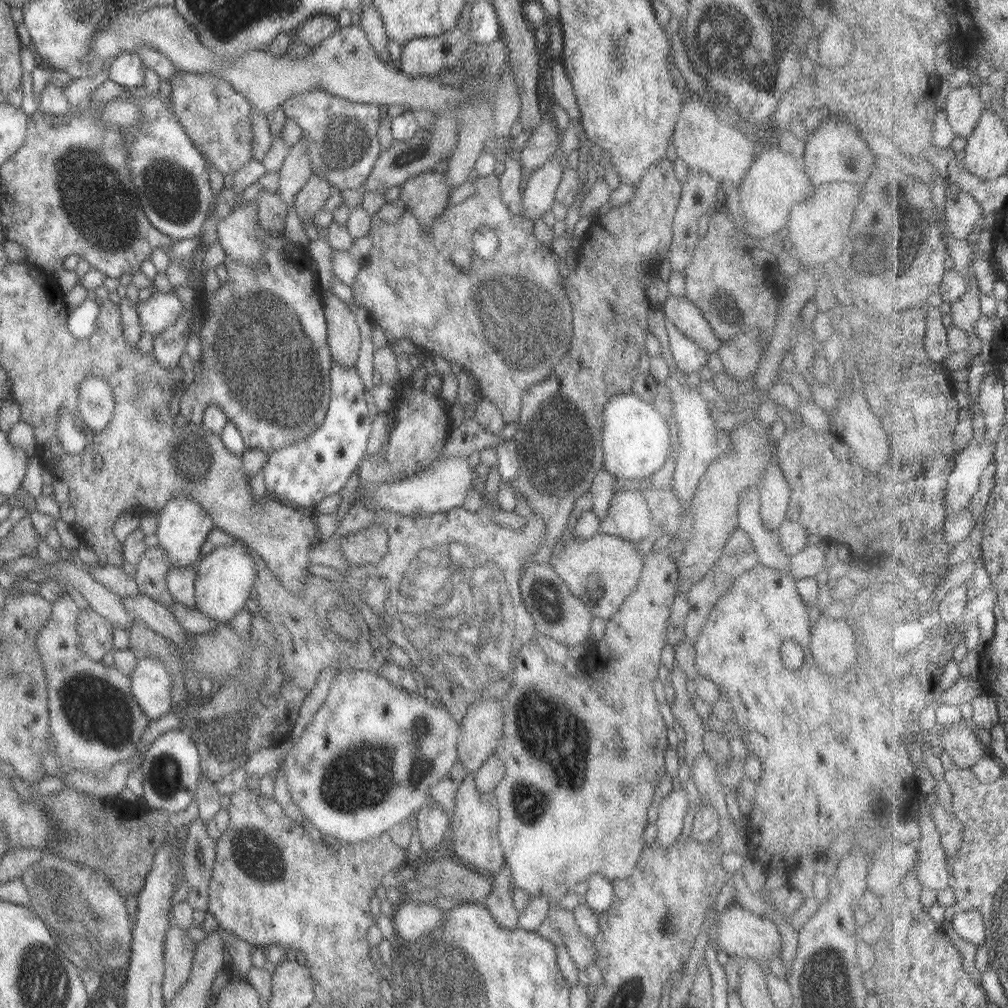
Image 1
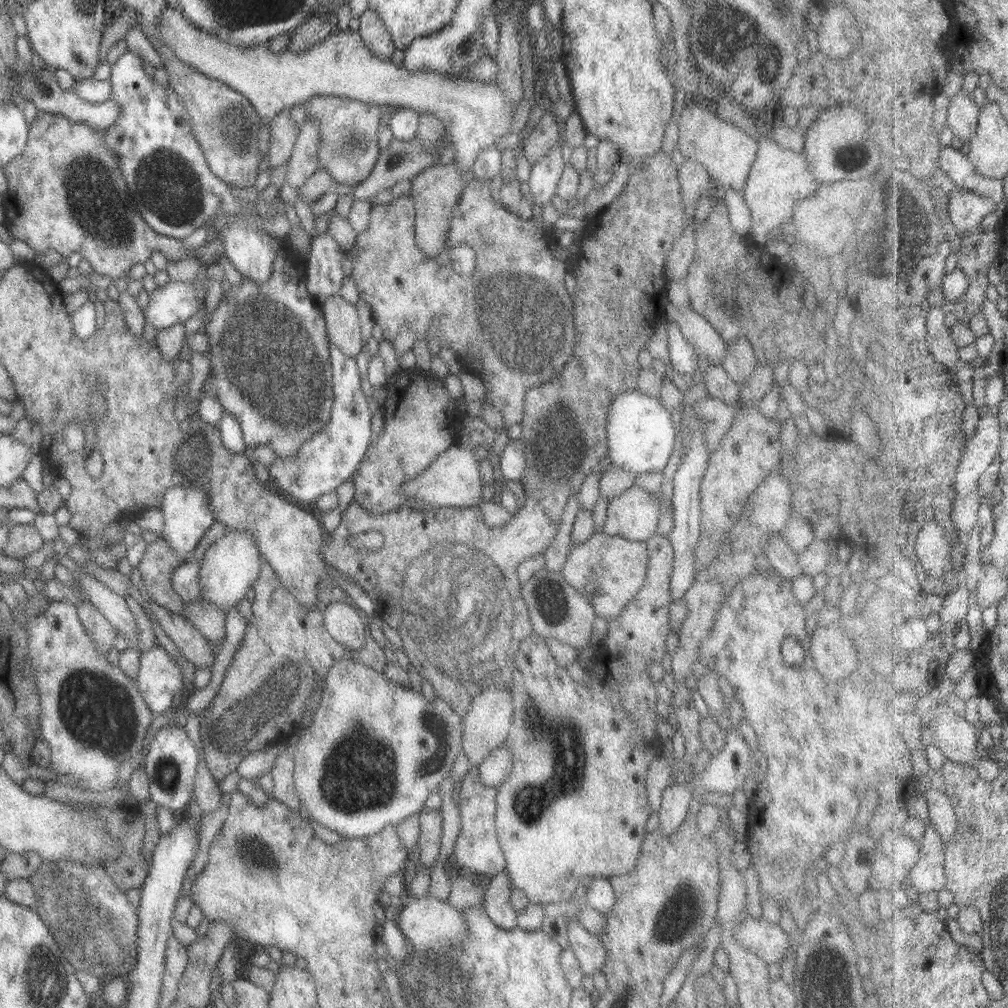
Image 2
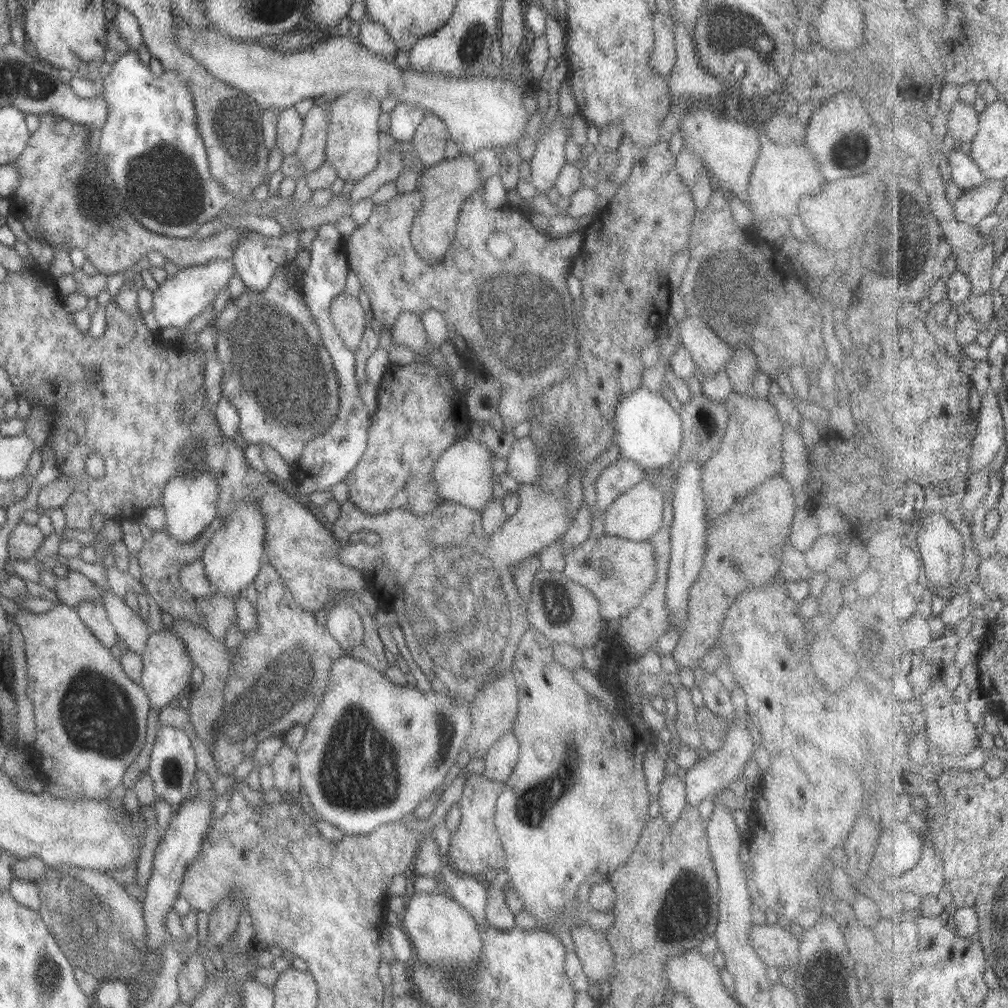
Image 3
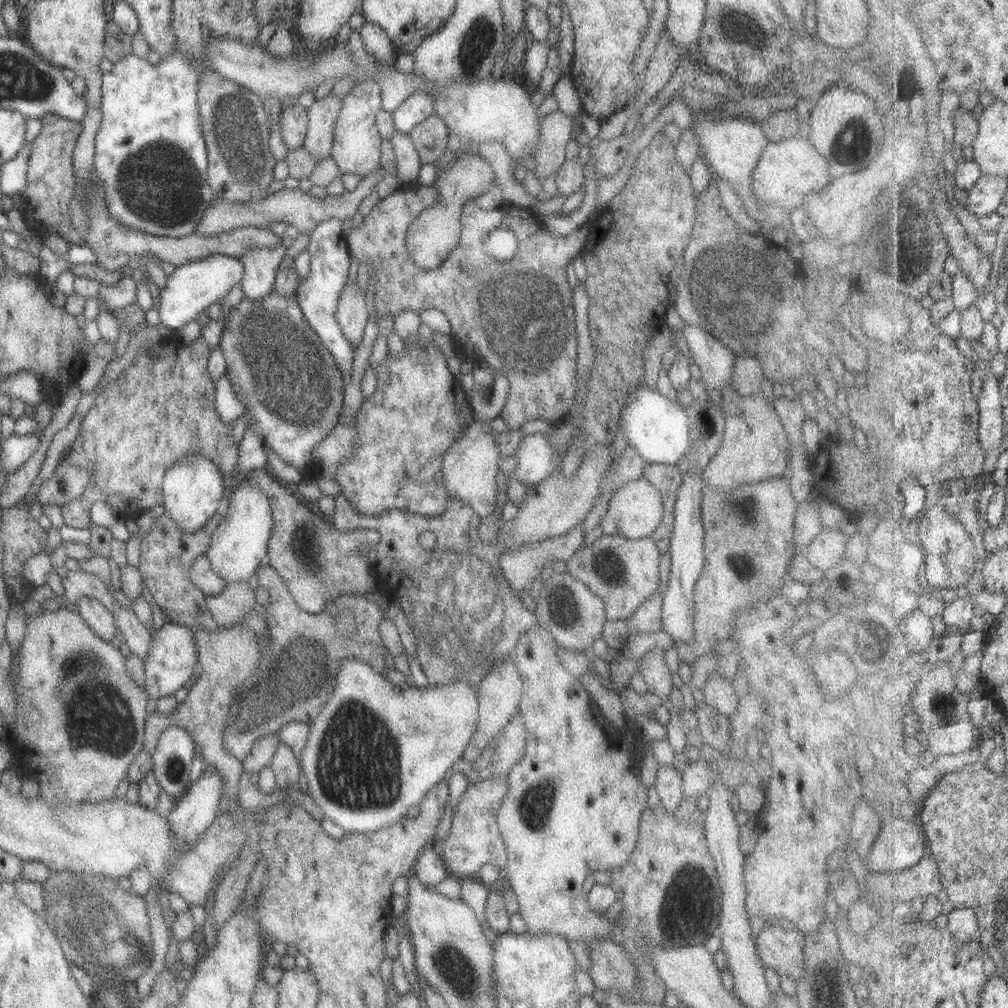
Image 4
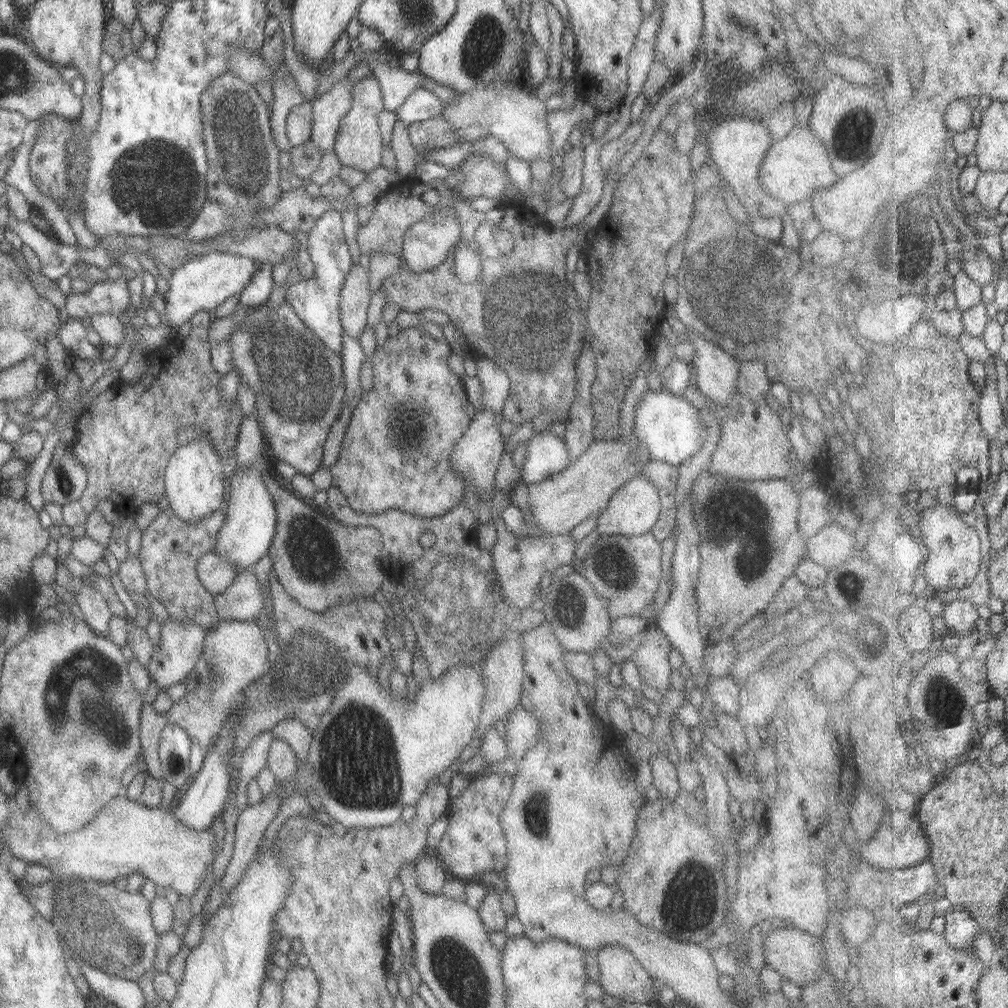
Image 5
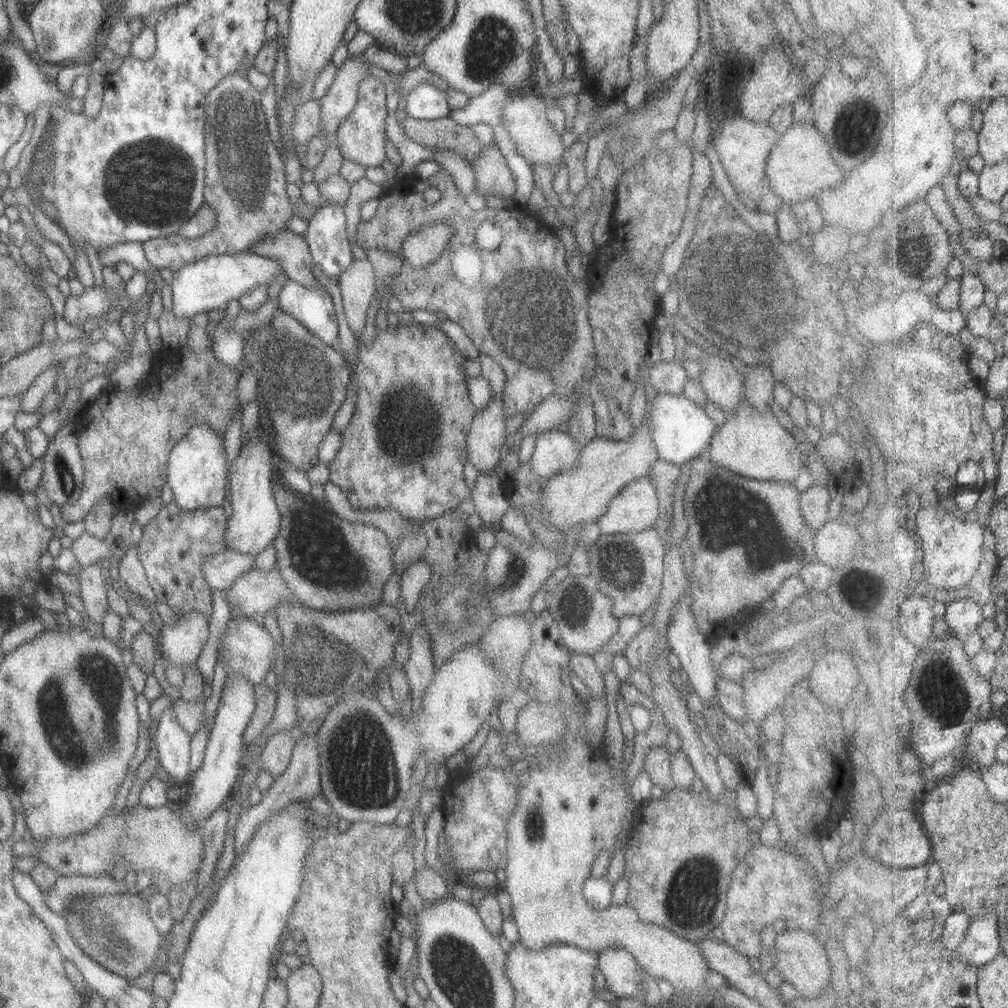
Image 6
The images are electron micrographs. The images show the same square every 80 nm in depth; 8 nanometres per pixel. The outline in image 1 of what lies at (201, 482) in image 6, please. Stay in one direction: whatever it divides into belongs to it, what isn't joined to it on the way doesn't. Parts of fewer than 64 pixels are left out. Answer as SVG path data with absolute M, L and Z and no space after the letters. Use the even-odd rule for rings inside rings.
M182 497L169 499L165 506L156 512L157 524L155 527L155 538L157 538L156 547L160 548L171 568L189 568L195 567L200 559L200 548L203 541L212 529L211 519L206 512L199 508L199 505Z

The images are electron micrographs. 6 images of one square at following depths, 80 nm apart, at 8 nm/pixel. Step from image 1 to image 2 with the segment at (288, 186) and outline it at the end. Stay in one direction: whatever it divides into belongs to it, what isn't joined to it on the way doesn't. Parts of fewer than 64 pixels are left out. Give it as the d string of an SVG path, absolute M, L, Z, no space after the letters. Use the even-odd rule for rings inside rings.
M306 119L297 130L295 142L286 158L284 182L299 188L318 169L316 150L317 127L312 120Z

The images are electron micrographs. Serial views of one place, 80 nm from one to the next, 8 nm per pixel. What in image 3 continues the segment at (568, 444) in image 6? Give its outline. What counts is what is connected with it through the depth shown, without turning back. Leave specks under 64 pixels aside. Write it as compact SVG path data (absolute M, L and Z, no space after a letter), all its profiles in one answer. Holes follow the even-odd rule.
M530 438L515 439L511 443L505 460L505 474L519 485L533 484L538 474L538 456Z

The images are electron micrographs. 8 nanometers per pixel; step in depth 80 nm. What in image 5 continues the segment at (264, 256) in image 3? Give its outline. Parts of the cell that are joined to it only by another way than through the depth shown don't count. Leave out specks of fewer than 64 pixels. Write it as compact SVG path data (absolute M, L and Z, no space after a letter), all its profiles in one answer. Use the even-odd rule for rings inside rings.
M257 261L257 268L253 270L249 282L238 294L241 307L256 307L267 301L272 293L271 266L269 262Z

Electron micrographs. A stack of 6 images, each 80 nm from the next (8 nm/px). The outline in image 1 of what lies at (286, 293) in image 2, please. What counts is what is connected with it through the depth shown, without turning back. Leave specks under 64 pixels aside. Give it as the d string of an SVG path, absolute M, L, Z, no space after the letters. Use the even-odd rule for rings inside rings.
M258 226L257 235L259 235L259 241L261 241L261 255L263 255L259 258L259 264L249 268L249 265L239 264L239 262L235 262L235 260L231 260L225 255L224 263L227 271L227 280L219 284L219 289L213 296L205 297L202 294L199 297L201 300L202 322L197 335L201 341L200 365L202 372L199 372L198 377L194 377L189 387L182 392L179 398L178 412L190 425L199 425L202 422L204 408L212 404L220 408L228 422L235 426L246 449L257 449L270 453L284 445L290 445L303 437L307 437L323 420L330 397L328 371L330 370L331 361L326 344L326 322L322 311L321 293L314 287L313 274L308 269L309 260L306 259L304 251L299 246L295 246L289 238L285 237L282 231L265 230L265 228Z

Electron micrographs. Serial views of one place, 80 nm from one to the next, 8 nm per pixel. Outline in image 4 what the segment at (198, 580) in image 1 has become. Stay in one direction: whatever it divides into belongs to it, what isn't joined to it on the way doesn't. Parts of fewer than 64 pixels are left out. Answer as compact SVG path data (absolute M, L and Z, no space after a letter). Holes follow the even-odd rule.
M241 480L229 494L227 509L219 524L211 531L204 557L210 569L224 580L225 586L246 582L258 566L265 561L267 541L270 537L271 515L267 497L249 480Z

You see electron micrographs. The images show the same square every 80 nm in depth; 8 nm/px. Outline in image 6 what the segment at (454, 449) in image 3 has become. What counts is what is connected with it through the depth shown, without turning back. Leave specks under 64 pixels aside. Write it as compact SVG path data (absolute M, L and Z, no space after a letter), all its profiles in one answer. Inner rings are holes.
M491 398L480 411L475 411L469 424L464 444L464 462L467 461L477 472L490 472L500 457L504 443L504 408L499 398Z

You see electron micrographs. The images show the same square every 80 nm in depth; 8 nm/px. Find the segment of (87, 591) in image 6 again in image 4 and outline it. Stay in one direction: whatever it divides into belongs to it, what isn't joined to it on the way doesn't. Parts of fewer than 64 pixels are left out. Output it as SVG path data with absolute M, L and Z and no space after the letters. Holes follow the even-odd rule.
M81 596L74 604L77 614L81 620L95 633L101 640L111 642L113 634L116 633L115 625L112 623L112 614L94 598Z

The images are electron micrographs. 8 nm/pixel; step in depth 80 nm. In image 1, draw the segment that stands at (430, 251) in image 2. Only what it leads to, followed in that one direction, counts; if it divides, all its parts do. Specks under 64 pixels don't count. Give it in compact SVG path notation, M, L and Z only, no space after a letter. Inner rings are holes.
M427 171L408 178L398 188L396 208L402 207L427 232L433 220L443 212L448 205L450 188L444 179L444 172Z

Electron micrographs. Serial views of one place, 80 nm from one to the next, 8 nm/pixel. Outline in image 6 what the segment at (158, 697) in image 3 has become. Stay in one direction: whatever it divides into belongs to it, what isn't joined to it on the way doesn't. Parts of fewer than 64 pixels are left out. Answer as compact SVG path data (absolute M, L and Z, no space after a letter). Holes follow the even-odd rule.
M189 612L178 617L173 624L159 630L160 655L165 666L194 664L201 647L207 642L208 619L198 612Z

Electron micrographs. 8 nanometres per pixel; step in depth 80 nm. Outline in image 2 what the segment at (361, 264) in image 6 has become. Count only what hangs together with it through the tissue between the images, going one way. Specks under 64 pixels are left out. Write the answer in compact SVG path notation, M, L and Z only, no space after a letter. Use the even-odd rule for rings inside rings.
M333 295L325 298L319 309L328 342L345 357L354 358L361 349L360 326L354 305Z

